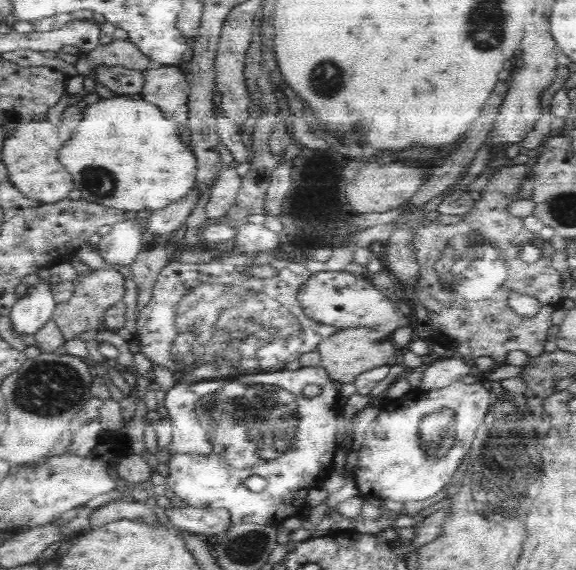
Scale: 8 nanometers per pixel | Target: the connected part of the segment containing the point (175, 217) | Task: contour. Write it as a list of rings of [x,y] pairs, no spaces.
[[[194,183],[178,200],[152,211],[147,219],[148,231],[156,235],[172,235],[183,226],[184,220],[198,204],[202,185]]]

